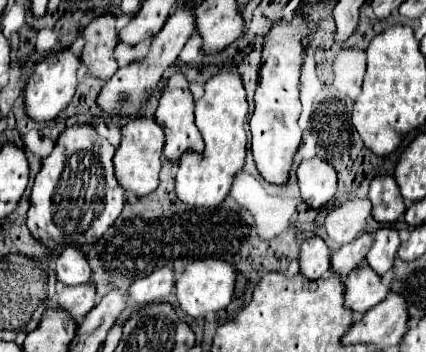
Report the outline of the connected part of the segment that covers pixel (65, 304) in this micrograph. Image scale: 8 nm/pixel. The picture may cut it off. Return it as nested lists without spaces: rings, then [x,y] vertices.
[[[80,284],[80,286],[66,286],[62,292],[58,292],[56,308],[68,312],[76,324],[82,322],[82,318],[92,310],[96,304],[96,288],[94,284]]]

